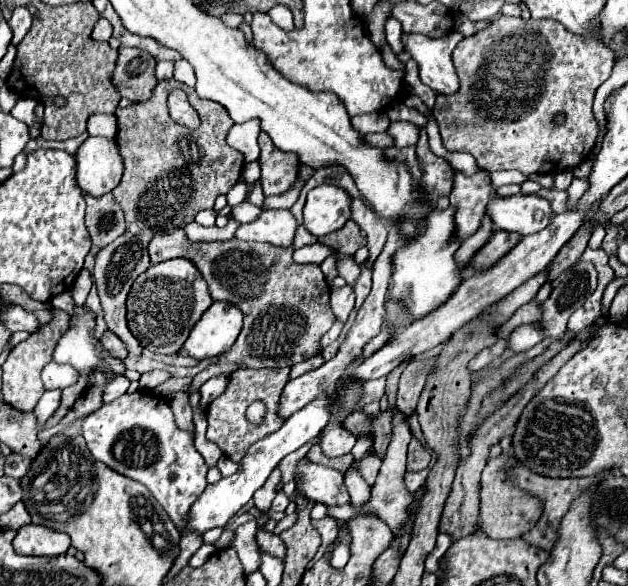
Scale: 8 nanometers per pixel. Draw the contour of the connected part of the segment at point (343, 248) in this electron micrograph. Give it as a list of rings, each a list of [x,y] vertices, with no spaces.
[[[349,219],[345,223],[345,227],[341,227],[335,233],[318,238],[318,242],[335,247],[341,253],[353,255],[361,245],[367,243],[367,239],[361,235],[359,225],[353,219]]]

